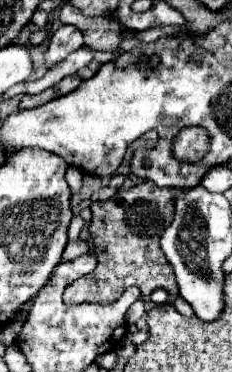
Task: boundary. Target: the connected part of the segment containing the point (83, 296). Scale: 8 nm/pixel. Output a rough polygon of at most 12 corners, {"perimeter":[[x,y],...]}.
{"perimeter":[[152,181],[90,205],[92,277],[64,303],[114,303],[130,285],[178,297],[160,235],[182,189]]}

